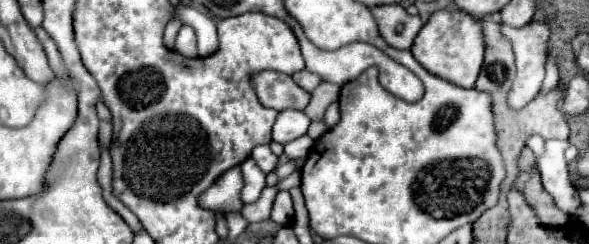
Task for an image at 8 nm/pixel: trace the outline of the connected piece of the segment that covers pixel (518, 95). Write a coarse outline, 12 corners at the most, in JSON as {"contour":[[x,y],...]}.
{"contour":[[546,23],[502,27],[516,57],[508,107],[540,91],[550,31]]}

